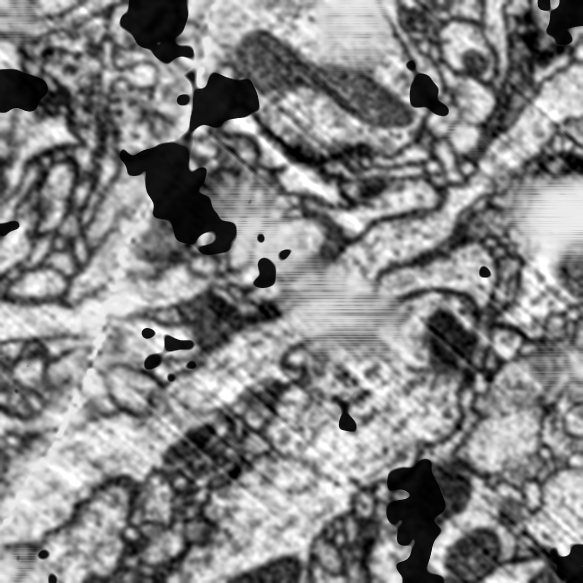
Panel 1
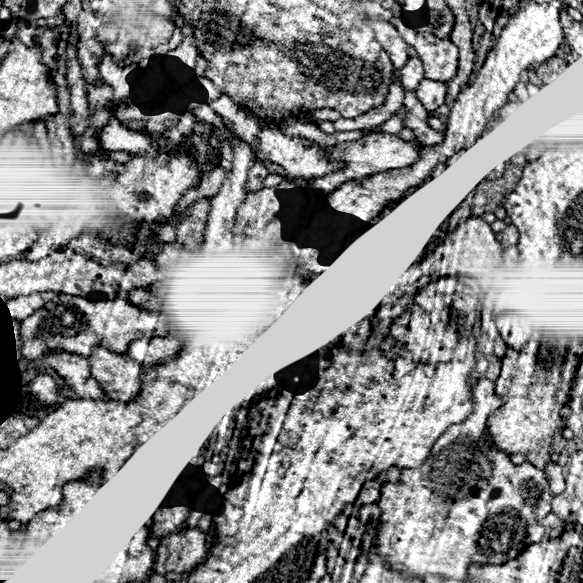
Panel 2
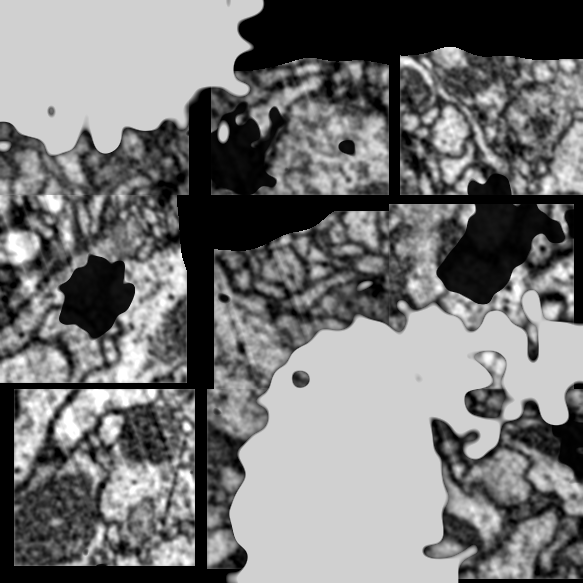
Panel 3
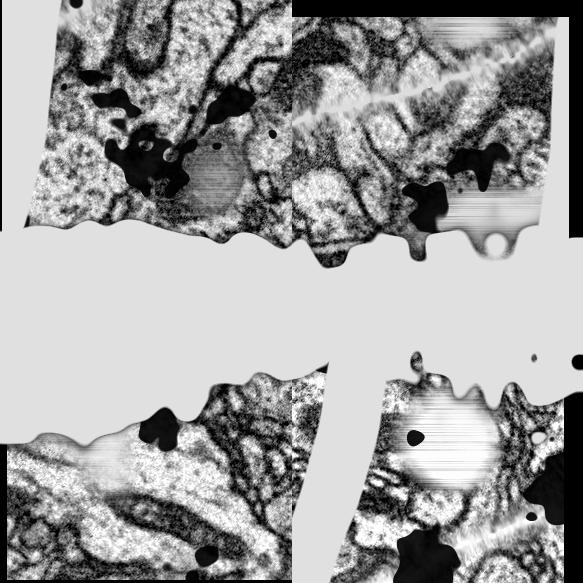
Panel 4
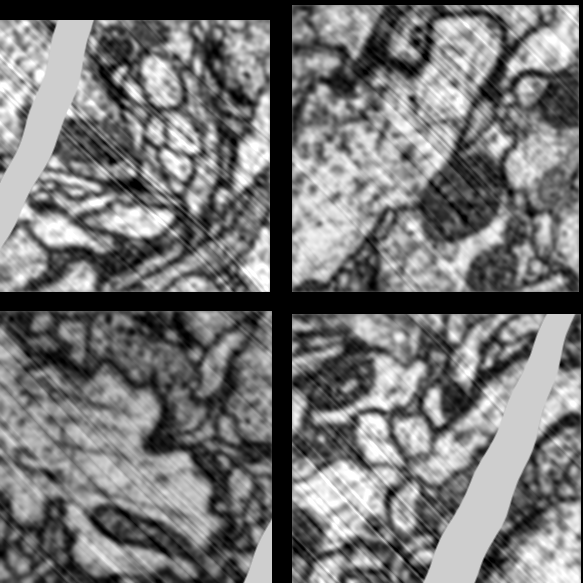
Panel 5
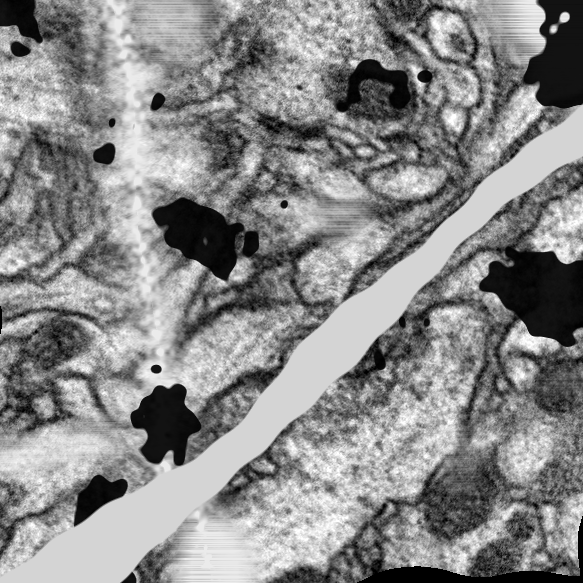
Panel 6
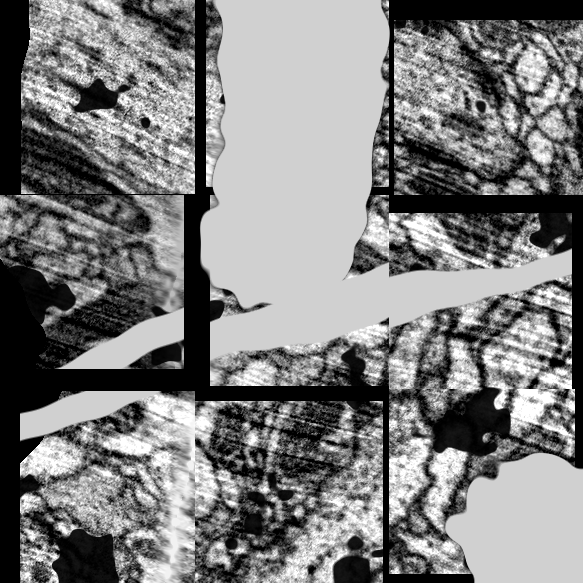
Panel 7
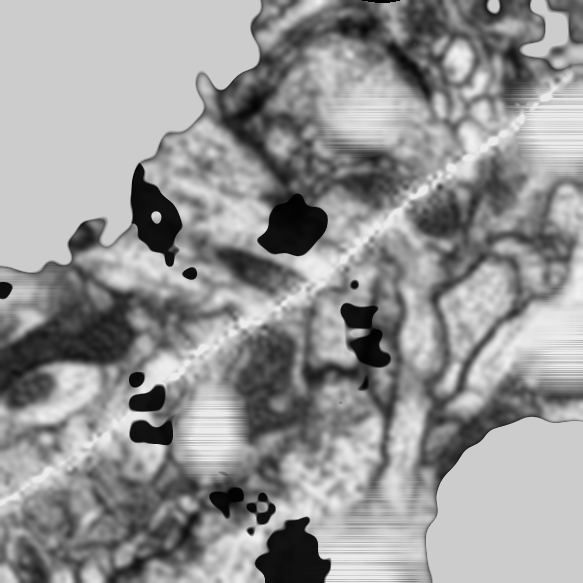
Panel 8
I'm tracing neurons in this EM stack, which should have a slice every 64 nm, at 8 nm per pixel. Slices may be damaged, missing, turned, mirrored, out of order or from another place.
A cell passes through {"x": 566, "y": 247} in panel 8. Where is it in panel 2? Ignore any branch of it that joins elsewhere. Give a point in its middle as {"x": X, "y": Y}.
{"x": 509, "y": 236}

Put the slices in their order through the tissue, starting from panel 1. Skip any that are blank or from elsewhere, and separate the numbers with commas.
1, 2, 6, 5, 4, 3, 7, 8

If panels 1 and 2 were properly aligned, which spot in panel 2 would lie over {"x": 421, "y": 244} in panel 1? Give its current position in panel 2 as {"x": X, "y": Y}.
{"x": 390, "y": 203}

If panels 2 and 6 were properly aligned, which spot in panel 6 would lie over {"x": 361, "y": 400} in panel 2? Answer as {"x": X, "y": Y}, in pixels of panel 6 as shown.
{"x": 360, "y": 425}

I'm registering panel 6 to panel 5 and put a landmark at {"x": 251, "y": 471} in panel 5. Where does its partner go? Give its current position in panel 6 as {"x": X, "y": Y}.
{"x": 269, "y": 140}

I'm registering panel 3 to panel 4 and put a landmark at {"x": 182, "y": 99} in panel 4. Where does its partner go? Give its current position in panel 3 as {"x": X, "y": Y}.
{"x": 25, "y": 447}

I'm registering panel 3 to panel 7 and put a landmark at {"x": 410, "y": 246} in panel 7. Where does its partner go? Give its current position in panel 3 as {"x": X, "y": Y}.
{"x": 538, "y": 496}

